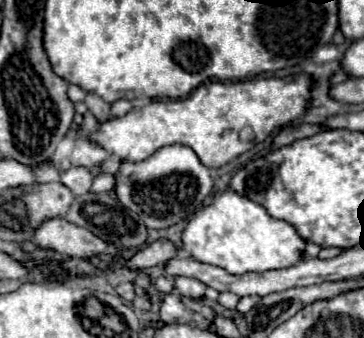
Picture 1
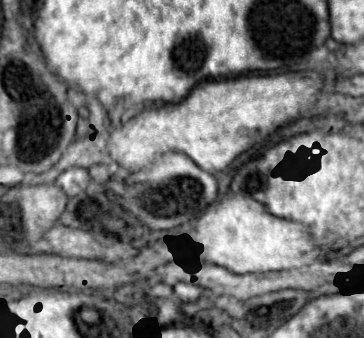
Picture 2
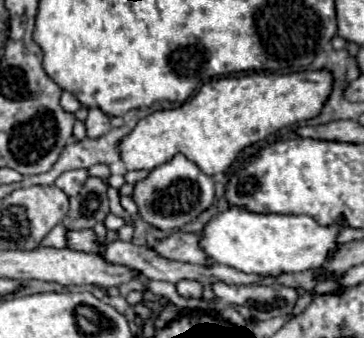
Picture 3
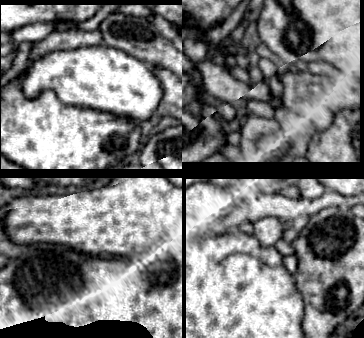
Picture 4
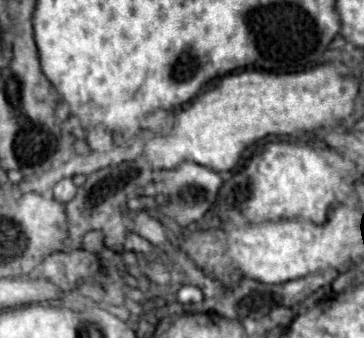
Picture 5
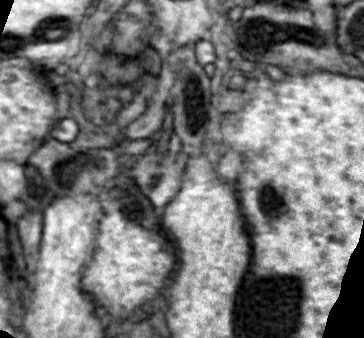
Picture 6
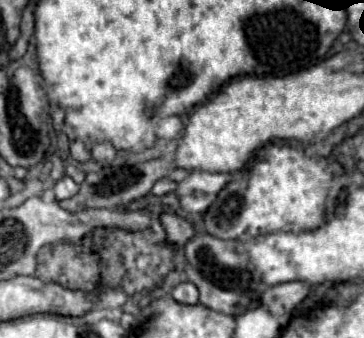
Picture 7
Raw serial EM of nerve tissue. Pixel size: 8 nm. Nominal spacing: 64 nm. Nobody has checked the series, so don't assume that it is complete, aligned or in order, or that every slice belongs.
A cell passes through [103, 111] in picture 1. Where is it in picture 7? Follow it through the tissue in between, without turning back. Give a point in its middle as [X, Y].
[104, 152]

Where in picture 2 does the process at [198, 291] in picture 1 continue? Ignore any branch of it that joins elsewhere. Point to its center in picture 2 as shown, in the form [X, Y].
[188, 293]

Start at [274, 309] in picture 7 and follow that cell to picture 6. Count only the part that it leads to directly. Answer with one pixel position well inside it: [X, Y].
[29, 227]

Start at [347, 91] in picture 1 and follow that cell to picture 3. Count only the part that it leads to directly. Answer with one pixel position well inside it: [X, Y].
[362, 90]

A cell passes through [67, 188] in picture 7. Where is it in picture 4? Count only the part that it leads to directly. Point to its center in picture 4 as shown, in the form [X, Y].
[310, 186]

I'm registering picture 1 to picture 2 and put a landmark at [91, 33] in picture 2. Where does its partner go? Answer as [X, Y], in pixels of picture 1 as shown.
[88, 34]

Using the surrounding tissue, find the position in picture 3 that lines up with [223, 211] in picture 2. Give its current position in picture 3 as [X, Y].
[220, 215]

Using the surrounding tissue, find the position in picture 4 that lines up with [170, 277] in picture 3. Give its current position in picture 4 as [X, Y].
[206, 65]

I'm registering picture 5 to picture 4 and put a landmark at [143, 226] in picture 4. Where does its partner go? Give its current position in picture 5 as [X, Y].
[207, 109]

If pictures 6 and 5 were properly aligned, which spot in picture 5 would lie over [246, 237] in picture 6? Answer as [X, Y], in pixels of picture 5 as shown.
[223, 83]

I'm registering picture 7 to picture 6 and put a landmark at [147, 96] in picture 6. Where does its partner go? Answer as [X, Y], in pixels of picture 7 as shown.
[123, 233]

